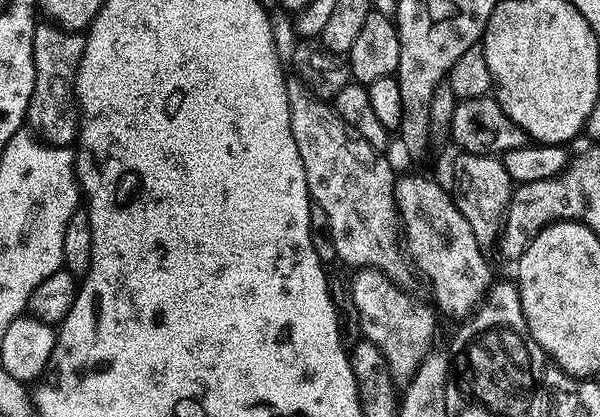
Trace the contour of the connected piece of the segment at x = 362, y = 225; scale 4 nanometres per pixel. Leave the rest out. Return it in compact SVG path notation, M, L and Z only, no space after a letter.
M287 79L286 89L290 99L292 138L296 138L296 150L300 150L300 162L304 162L310 199L324 210L328 218L335 257L346 264L355 264L353 267L358 270L374 268L389 276L399 286L409 285L411 265L400 243L400 217L398 203L394 201L396 171L393 166L382 157L383 153L379 149L353 135L329 103L319 102L307 95L301 80Z

